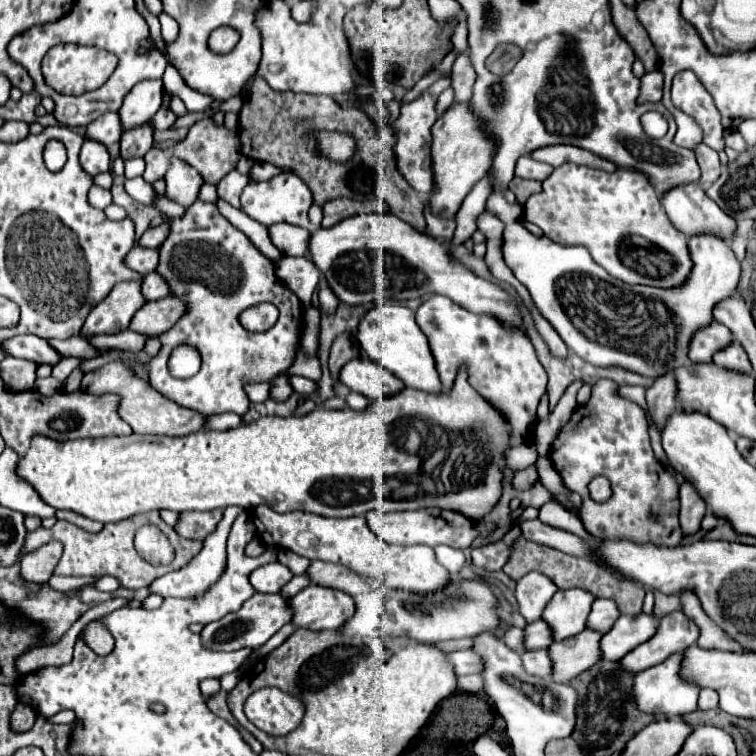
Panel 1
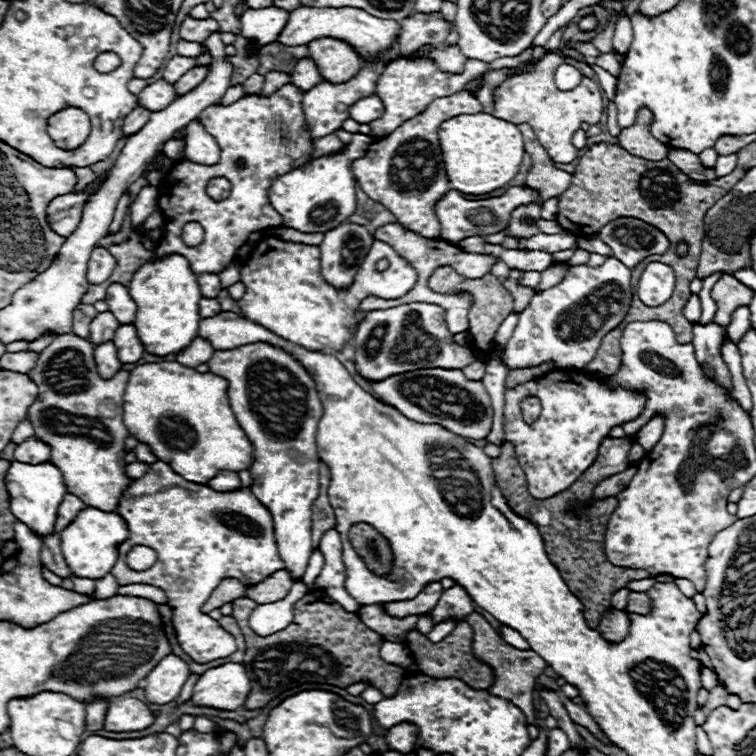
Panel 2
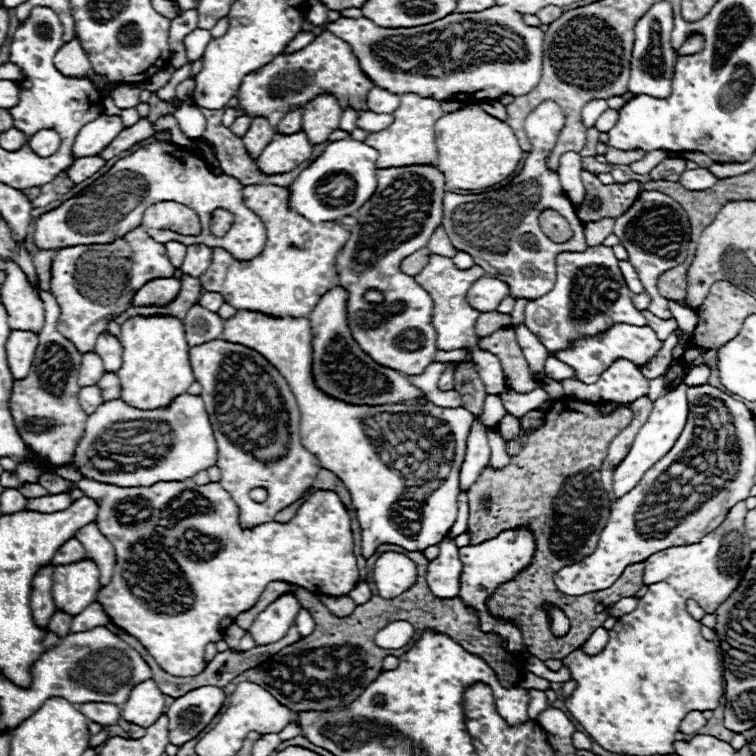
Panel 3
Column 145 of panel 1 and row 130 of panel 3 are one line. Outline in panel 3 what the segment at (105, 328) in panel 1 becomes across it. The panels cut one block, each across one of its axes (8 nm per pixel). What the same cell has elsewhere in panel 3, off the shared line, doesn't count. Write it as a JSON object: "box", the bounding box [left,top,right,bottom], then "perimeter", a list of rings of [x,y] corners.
{"box":[258,130,314,174],"perimeter":[[[298,130],[294,134],[276,134],[258,158],[260,170],[266,174],[288,172],[308,160],[312,148],[314,146],[310,144],[304,130]]]}

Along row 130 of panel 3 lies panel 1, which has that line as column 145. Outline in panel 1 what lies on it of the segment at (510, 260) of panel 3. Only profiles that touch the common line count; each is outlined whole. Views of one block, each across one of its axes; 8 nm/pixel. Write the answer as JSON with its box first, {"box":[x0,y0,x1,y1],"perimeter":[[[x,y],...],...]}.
{"box":[134,526,174,564],"perimeter":[[[142,526],[134,538],[136,552],[150,564],[170,564],[174,560],[174,548],[168,538],[154,526]]]}

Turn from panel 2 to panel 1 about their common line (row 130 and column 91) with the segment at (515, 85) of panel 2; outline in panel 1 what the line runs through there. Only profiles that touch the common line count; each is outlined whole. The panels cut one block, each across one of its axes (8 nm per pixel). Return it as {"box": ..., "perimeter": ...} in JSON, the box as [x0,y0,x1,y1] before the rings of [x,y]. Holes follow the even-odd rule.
{"box":[26,512,202,590],"perimeter":[[[146,512],[146,514],[138,514],[130,520],[122,520],[118,524],[106,524],[102,532],[98,534],[88,534],[84,532],[82,528],[70,524],[70,522],[62,522],[58,520],[54,524],[54,528],[36,528],[34,532],[28,532],[26,534],[26,552],[32,552],[36,550],[38,546],[44,546],[52,540],[58,540],[64,544],[64,554],[54,570],[54,574],[60,574],[60,576],[114,576],[120,580],[120,584],[124,588],[132,588],[132,590],[138,590],[138,588],[144,588],[144,586],[150,586],[156,578],[164,576],[166,572],[172,572],[172,570],[178,570],[182,566],[186,566],[202,548],[202,542],[198,540],[188,540],[188,538],[182,538],[176,534],[174,528],[170,528],[158,512]],[[144,524],[154,524],[158,526],[170,540],[170,544],[176,548],[176,558],[174,562],[170,562],[168,566],[154,566],[154,564],[148,564],[146,560],[142,560],[136,550],[134,550],[134,534],[140,526]]]}

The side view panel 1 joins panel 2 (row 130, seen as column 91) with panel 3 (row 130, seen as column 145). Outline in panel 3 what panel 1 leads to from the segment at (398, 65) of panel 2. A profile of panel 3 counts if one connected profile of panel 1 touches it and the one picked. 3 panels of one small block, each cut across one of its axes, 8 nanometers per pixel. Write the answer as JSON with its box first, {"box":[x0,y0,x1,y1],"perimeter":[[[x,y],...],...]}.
{"box":[366,94,444,168],"perimeter":[[[400,94],[400,106],[394,112],[394,122],[374,134],[368,134],[366,144],[378,150],[378,168],[406,166],[406,164],[434,164],[436,162],[436,144],[434,144],[434,124],[444,116],[440,100],[422,98],[416,94]]]}

